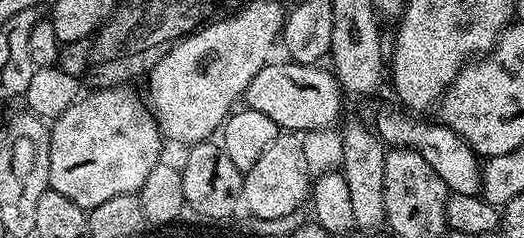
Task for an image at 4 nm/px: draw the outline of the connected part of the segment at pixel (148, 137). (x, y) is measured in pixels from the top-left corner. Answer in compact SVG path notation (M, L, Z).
M130 86L92 90L50 124L50 190L90 209L109 197L136 194L145 185L145 177L161 161L165 140L150 106L131 90Z

